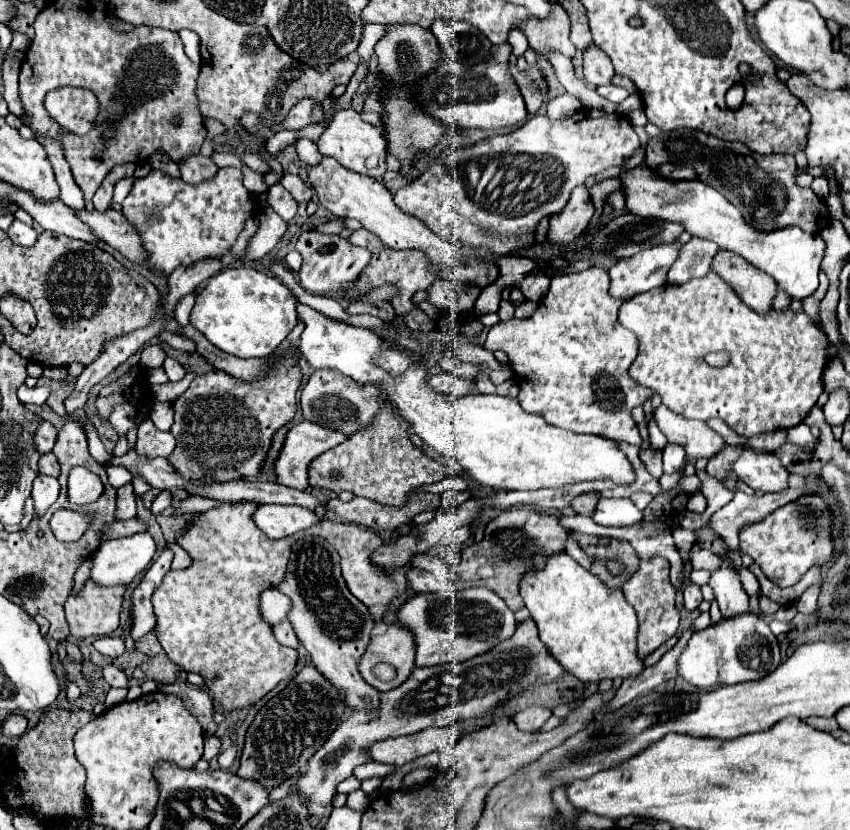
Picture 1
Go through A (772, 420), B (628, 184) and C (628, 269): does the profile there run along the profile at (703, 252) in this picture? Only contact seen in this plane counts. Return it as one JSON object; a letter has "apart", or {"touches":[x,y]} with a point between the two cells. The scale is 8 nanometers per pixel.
{"A":{"touches":[688,277]},"B":{"touches":[708,240]},"C":{"touches":[672,263]}}

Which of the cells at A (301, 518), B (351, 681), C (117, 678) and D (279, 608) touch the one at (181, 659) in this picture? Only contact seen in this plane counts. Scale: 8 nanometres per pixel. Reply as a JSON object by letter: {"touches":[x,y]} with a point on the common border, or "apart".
{"A":{"touches":[265,533]},"B":{"touches":[288,559]},"C":"apart","D":{"touches":[258,607]}}

